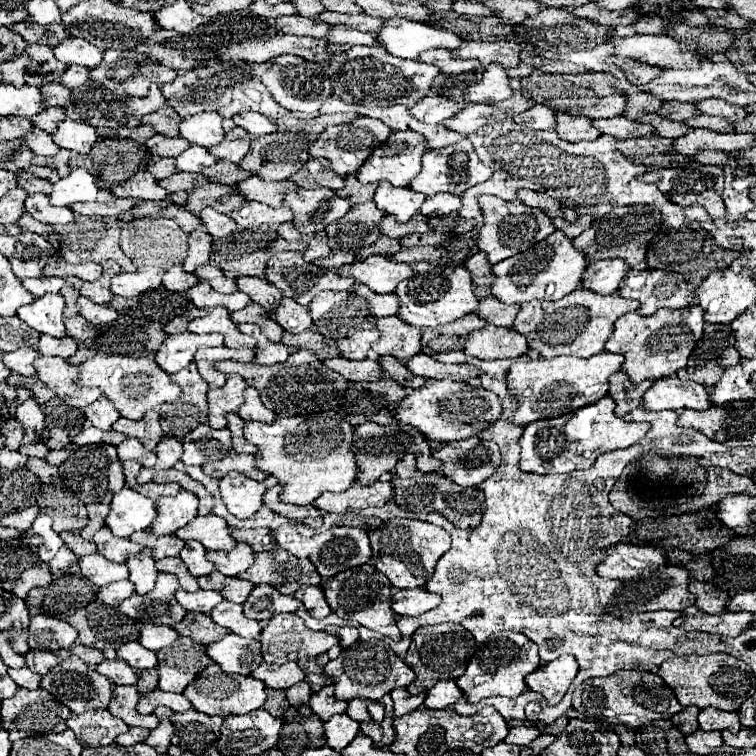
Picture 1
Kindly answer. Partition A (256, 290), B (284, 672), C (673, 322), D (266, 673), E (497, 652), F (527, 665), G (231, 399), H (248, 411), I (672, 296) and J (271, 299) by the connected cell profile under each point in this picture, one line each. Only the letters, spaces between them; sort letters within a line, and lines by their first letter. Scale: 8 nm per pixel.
A J
B D
C
E F
G
H
I

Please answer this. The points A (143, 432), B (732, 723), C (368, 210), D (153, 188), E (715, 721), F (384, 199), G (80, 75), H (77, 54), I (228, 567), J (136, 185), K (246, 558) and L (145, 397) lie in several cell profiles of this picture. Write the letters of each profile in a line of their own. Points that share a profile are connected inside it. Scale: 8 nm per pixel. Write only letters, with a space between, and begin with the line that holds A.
A
B E
C
D J
F
G
H
I K
L

